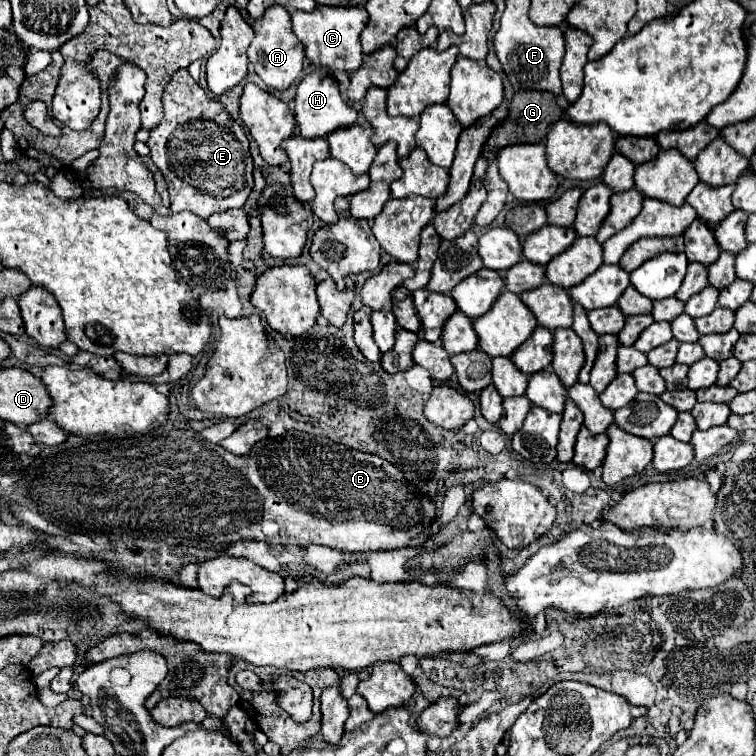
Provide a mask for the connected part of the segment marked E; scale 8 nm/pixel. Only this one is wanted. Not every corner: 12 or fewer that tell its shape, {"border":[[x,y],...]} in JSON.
{"border":[[187,68],[163,94],[151,160],[169,210],[243,208],[243,126]]}

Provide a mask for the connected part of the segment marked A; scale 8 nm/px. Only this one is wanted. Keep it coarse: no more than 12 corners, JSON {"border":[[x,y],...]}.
{"border":[[283,6],[267,8],[247,48],[269,88],[299,78],[303,44]]}

